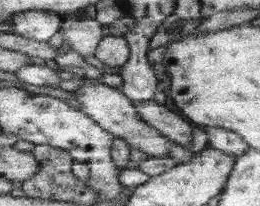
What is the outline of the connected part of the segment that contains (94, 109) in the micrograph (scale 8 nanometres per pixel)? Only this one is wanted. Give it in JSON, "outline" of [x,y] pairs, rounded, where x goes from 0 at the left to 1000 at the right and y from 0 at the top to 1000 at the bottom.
{"outline":[[[342,398],[285,442],[296,490],[312,500],[312,534],[350,563],[396,626],[427,641],[442,665],[477,675],[508,723],[569,743],[581,767],[646,762],[650,670],[600,617],[569,602],[531,544],[531,519],[462,427],[423,422],[404,403]]]}

